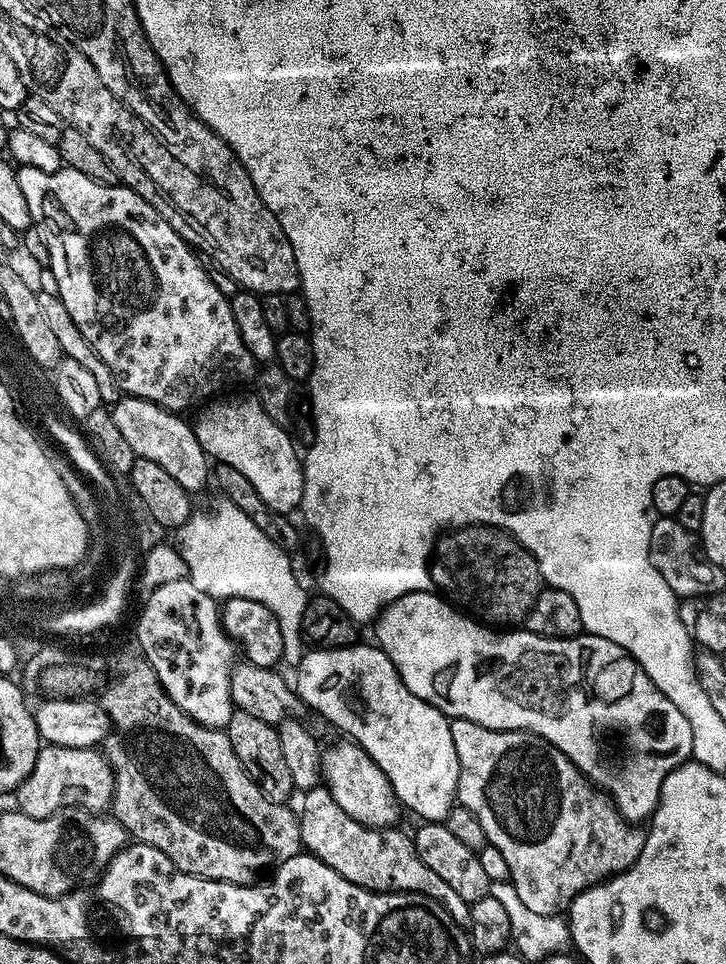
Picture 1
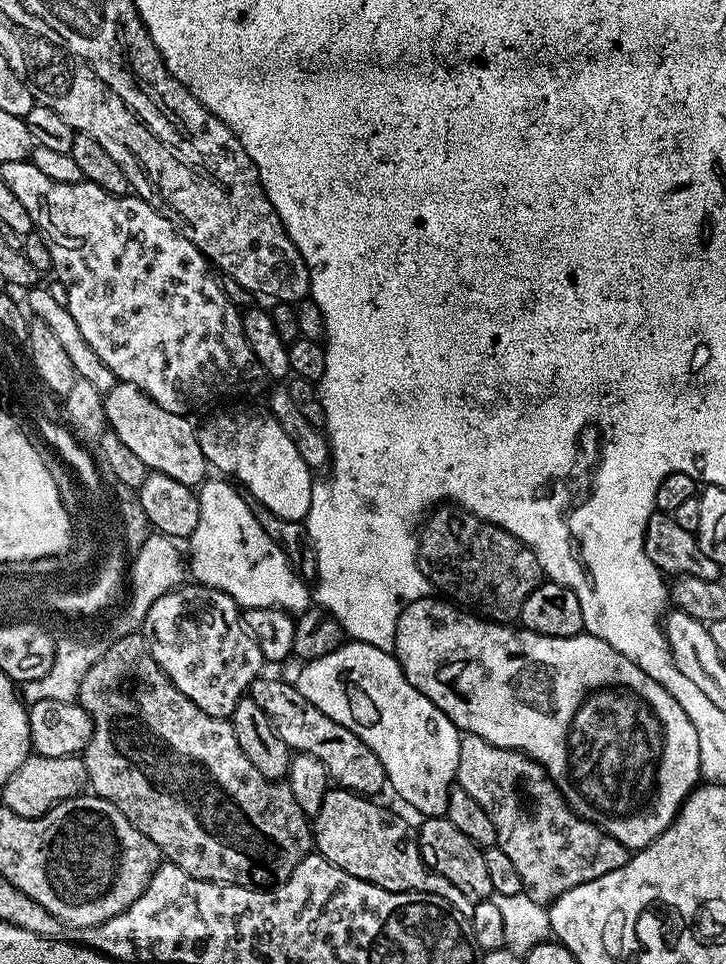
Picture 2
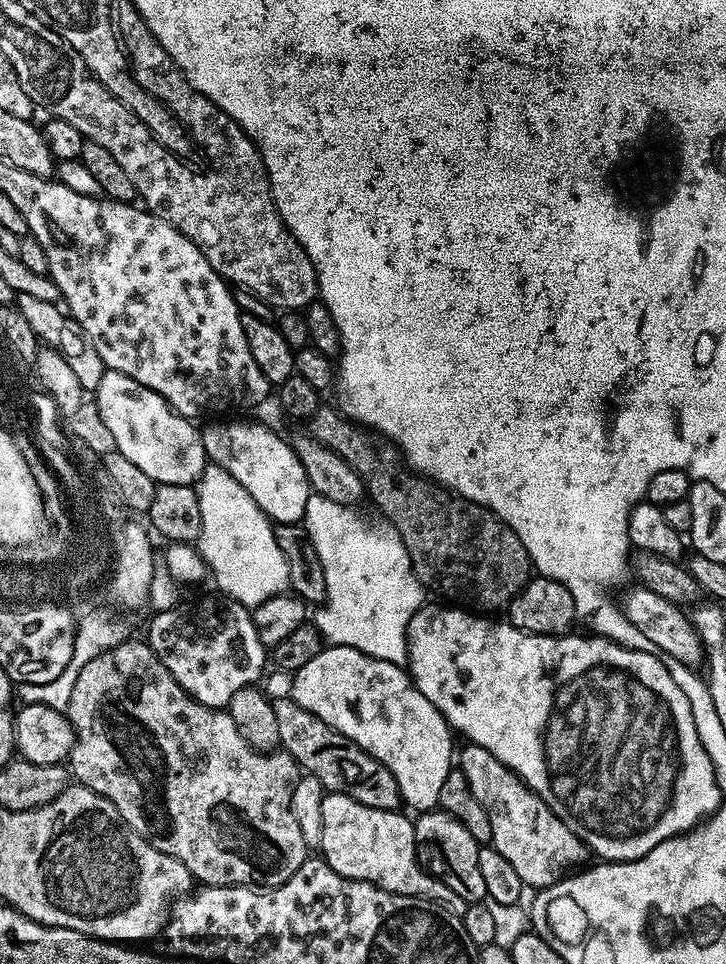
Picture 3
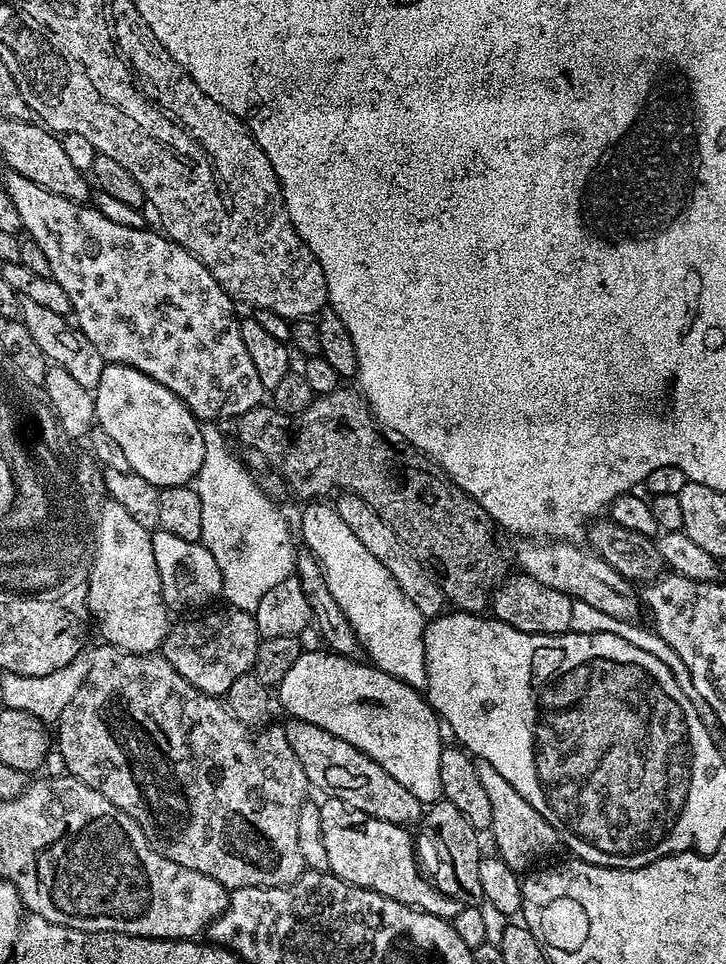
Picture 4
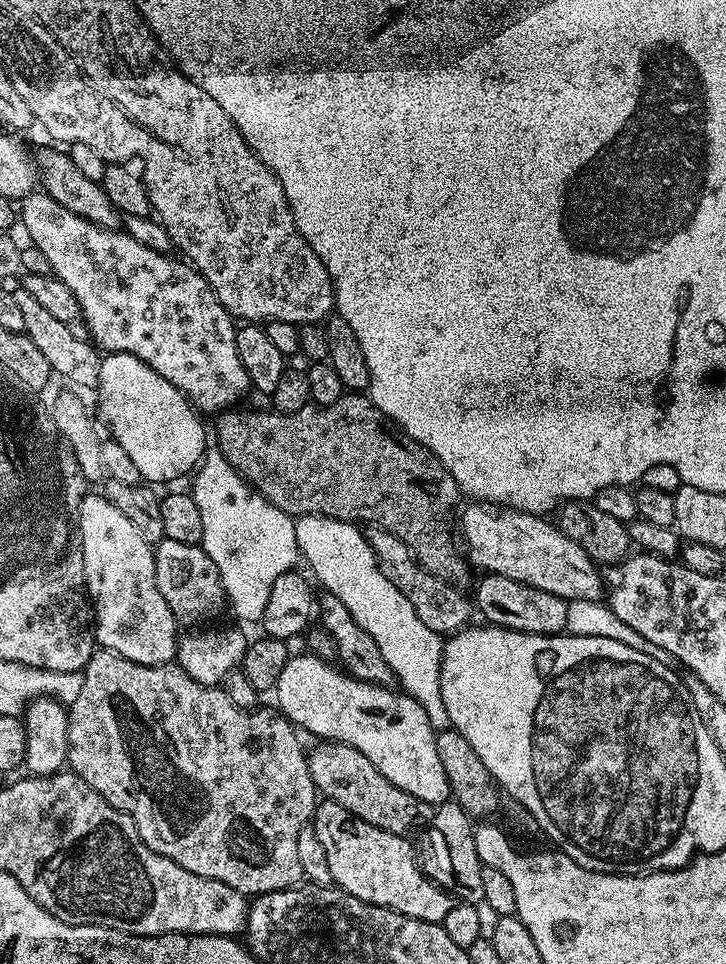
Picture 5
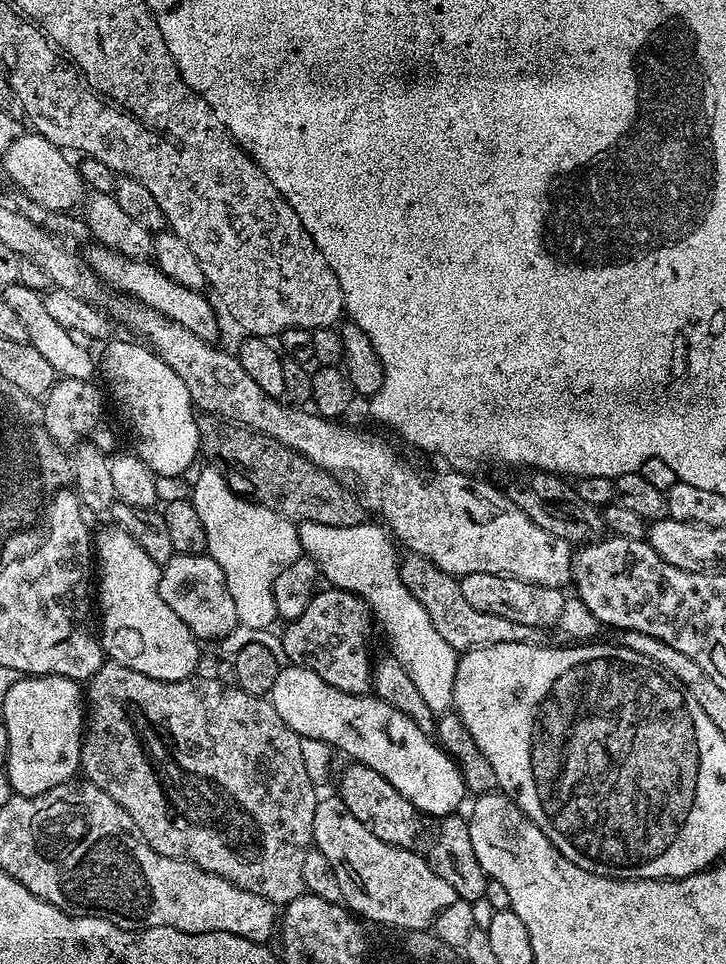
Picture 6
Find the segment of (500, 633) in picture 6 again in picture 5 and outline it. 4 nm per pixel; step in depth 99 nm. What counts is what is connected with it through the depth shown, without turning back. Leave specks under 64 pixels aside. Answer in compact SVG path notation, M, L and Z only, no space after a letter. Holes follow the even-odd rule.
M379 526L367 529L366 535L382 574L386 574L386 578L390 578L390 582L394 582L394 586L398 586L402 594L406 594L410 606L414 606L414 614L418 614L418 618L422 618L422 622L426 622L426 626L430 626L432 632L437 634L459 632L471 621L468 619L474 616L474 608L469 597L467 600L464 597L465 593L455 584L447 584L442 578L427 572L420 565L415 552L410 550L410 546L406 546L406 542L402 542L393 532Z

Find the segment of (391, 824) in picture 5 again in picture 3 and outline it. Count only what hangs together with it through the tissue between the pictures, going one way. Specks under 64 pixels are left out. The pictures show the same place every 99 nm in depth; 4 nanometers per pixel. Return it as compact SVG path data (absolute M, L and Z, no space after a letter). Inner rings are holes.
M291 698L273 700L274 715L278 722L278 738L280 748L289 752L305 773L311 774L322 782L325 793L341 792L354 802L362 802L362 806L374 806L374 810L397 811L401 807L398 782L366 750L359 748L353 740L347 740L341 732L334 730L322 718L310 714L310 710L302 710L298 702Z

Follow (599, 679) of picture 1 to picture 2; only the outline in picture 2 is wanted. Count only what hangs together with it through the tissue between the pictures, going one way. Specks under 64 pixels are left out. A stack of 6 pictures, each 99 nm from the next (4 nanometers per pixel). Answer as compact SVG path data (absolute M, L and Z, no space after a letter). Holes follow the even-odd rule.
M432 599L410 602L410 606L402 610L396 623L394 655L408 681L422 694L426 694L426 698L430 698L430 702L434 702L434 706L438 706L438 710L442 710L442 714L446 714L446 718L450 718L450 722L454 722L461 733L486 738L486 742L494 746L517 748L519 752L525 752L548 771L548 777L555 782L556 789L567 799L572 810L580 813L581 820L597 824L603 832L610 834L610 838L630 850L646 847L651 840L658 838L658 834L668 829L670 822L680 813L684 800L691 794L692 789L701 783L702 777L698 758L698 733L694 731L694 722L686 718L686 710L682 710L682 706L678 706L678 702L670 698L670 694L661 684L654 682L650 674L643 672L637 664L630 662L630 658L626 658L621 652L614 650L614 646L602 642L602 638L597 636L539 636L537 632L497 624L495 620L485 620L447 599Z

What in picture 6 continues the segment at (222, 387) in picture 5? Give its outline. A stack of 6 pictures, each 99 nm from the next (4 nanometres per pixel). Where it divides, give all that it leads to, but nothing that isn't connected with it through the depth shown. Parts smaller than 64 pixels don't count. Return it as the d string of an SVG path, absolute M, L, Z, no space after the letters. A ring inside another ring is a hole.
M92 246L86 255L86 263L89 268L96 271L97 276L104 281L109 289L117 288L125 292L125 297L138 300L140 303L162 313L168 320L181 324L194 333L198 338L206 342L215 341L220 332L220 324L216 321L216 312L212 309L213 301L207 300L203 291L188 289L172 281L162 272L155 263L146 260L131 260L110 248Z

